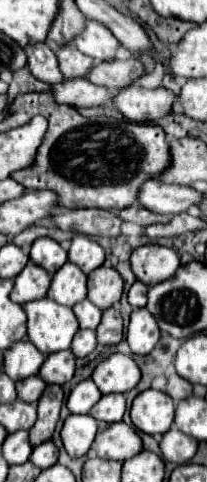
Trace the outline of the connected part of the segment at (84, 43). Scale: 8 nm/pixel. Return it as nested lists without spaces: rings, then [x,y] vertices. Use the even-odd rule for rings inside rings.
[[[87,20],[85,32],[75,38],[75,46],[83,54],[97,58],[97,62],[111,62],[115,60],[119,40],[109,32],[109,28],[95,24],[93,20]]]

